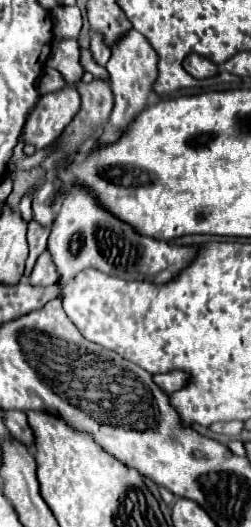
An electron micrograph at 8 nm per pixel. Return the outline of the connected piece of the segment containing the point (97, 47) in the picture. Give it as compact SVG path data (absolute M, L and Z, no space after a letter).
M91 32L91 52L93 52L95 62L99 66L105 66L107 60L109 60L109 56L111 56L111 48L103 42L101 34L97 34L97 32Z

